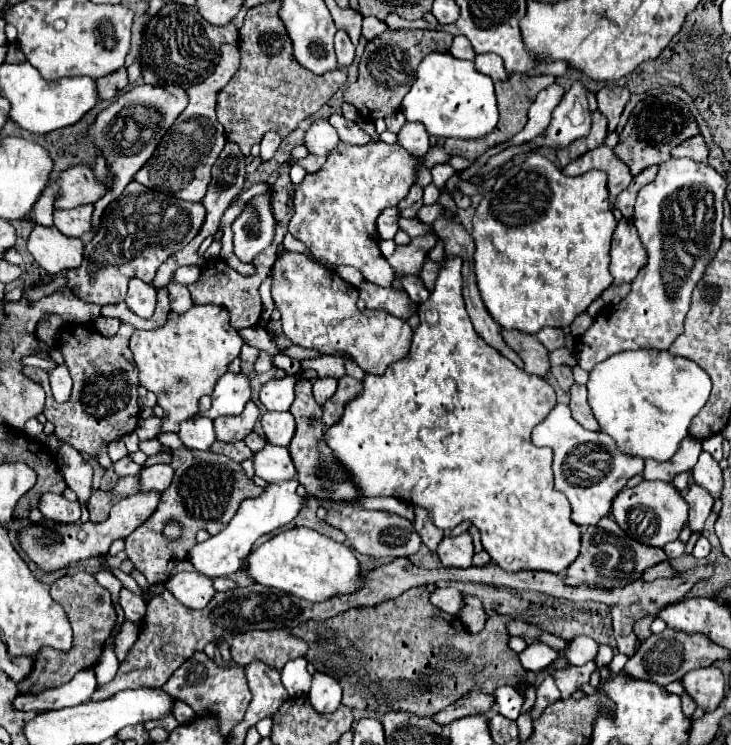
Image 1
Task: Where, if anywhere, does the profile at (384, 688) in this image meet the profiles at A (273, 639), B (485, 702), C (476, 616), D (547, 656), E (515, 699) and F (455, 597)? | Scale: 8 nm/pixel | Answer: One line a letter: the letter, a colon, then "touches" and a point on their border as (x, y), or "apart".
A: touches (302, 639)
B: touches (463, 696)
C: touches (465, 626)
D: touches (522, 664)
E: touches (505, 685)
F: touches (439, 608)

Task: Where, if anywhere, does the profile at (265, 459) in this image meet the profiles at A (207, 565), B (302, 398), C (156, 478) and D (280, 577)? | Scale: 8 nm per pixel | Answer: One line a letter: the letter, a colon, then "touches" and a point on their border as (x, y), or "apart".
A: touches (282, 481)
B: touches (292, 461)
C: apart
D: apart

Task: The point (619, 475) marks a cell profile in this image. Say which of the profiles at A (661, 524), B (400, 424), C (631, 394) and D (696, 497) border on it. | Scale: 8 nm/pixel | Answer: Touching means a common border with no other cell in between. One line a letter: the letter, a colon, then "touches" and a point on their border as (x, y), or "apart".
A: touches (613, 499)
B: touches (552, 468)
C: touches (618, 447)
D: apart

